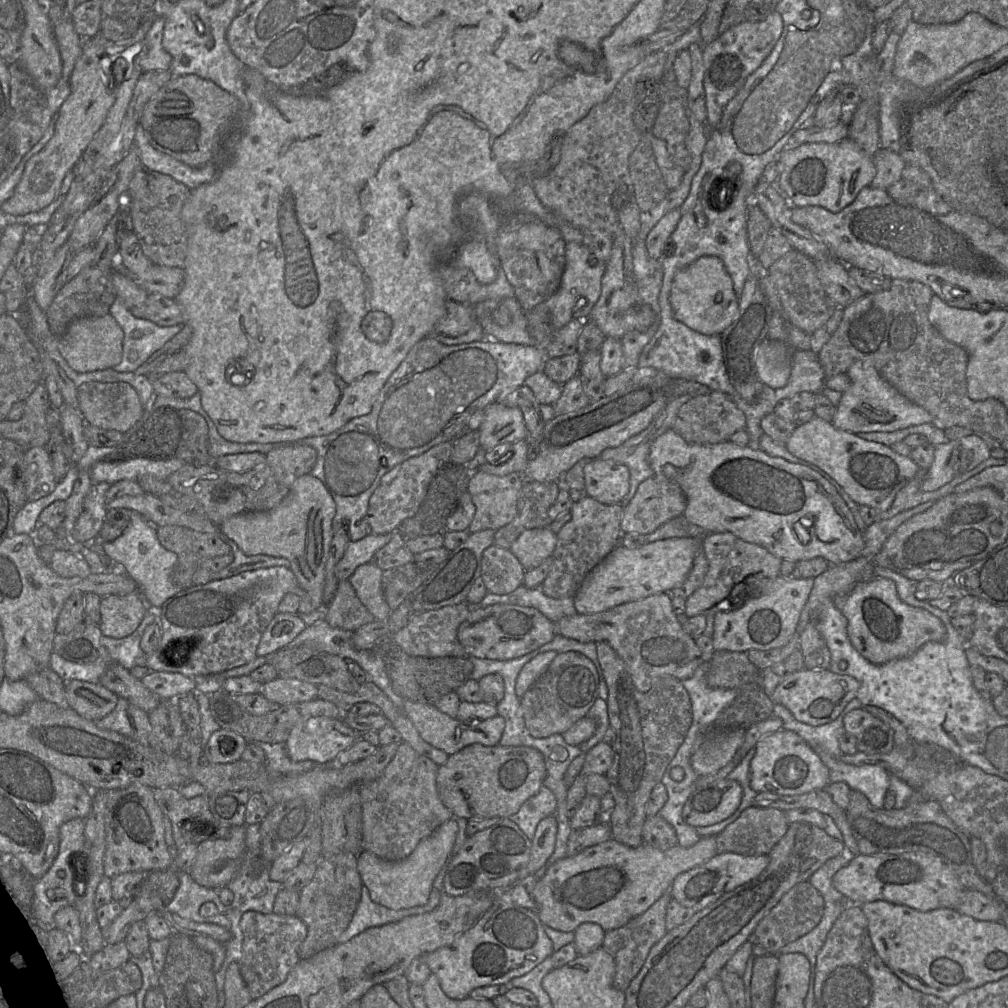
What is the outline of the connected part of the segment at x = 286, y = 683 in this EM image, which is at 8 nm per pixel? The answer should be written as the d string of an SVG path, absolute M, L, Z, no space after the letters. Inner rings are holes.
M276 678L263 683L260 694L276 705L295 704L318 698L318 686L297 679Z

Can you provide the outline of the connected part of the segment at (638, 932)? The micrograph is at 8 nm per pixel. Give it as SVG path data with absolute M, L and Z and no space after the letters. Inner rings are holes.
M666 892L642 914L630 919L619 928L605 932L602 947L614 959L613 985L619 990L623 992L626 990L644 964L651 948L667 933L666 909L671 899L670 892Z

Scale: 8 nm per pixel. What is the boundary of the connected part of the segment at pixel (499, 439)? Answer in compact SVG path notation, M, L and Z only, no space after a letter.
M494 402L484 411L484 419L477 429L482 450L489 451L497 445L525 439L524 418L519 408Z

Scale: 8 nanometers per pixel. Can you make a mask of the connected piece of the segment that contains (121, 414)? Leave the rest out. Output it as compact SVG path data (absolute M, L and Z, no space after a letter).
M127 382L84 383L78 388L78 400L85 423L121 433L129 432L145 413L138 392Z

